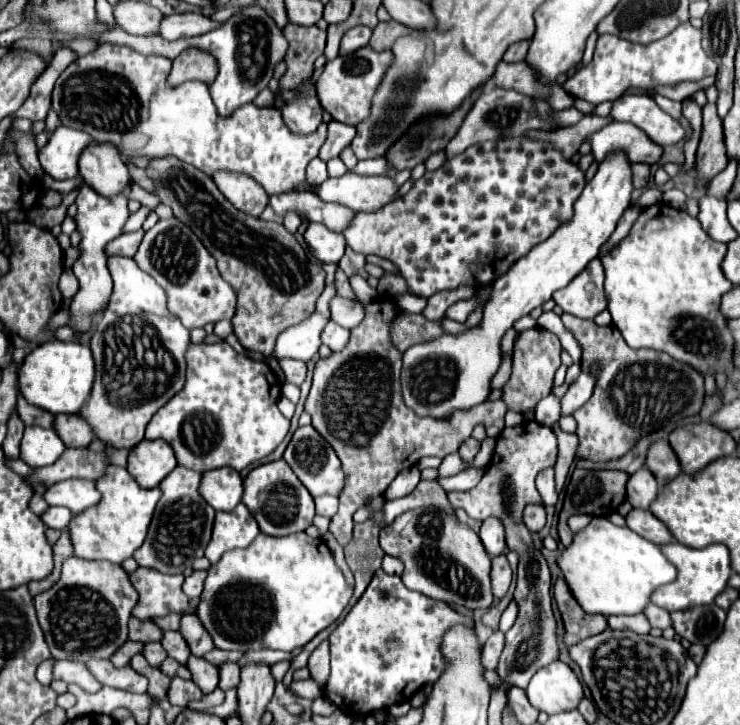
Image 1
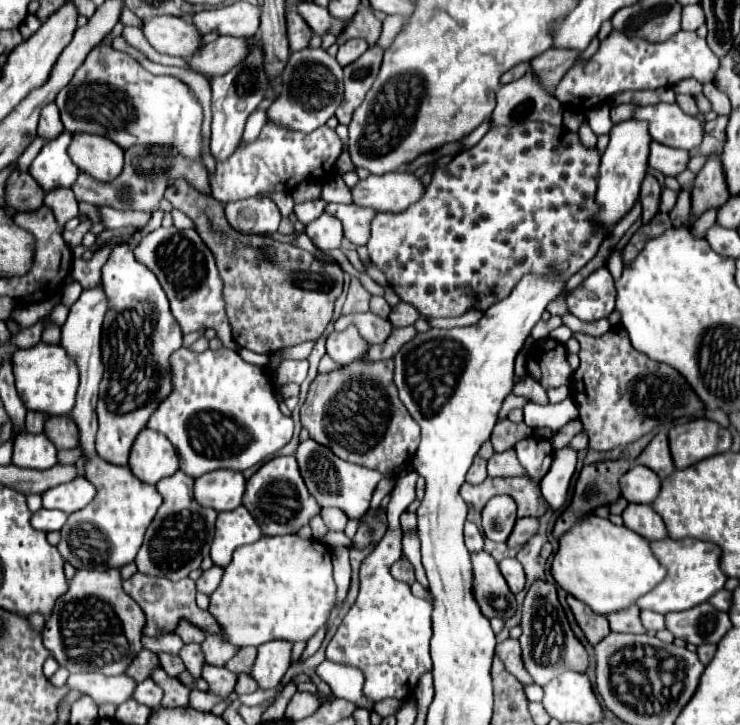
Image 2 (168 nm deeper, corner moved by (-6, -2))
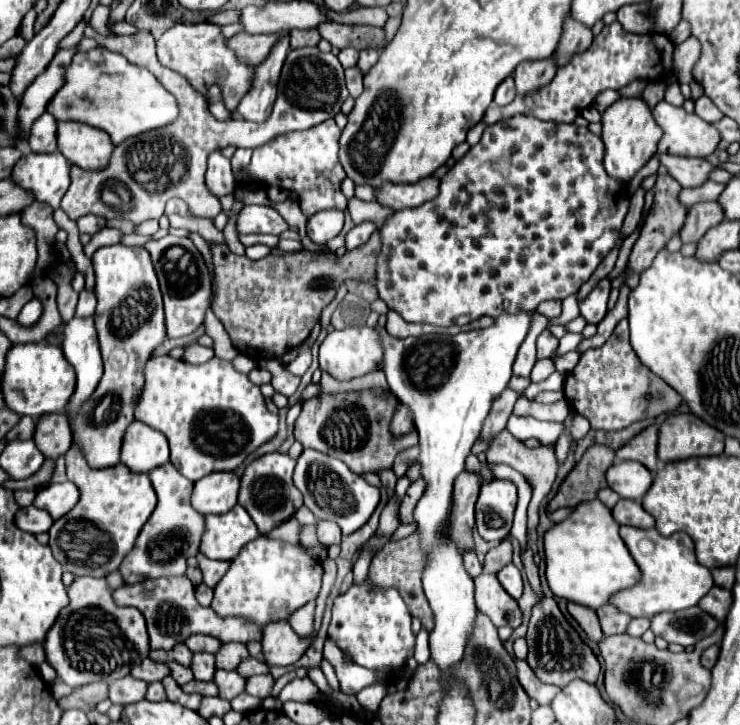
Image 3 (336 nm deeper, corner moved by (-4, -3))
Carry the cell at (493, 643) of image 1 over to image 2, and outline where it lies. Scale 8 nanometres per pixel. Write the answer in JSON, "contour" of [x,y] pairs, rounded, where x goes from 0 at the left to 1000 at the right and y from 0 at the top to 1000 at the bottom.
{"contour":[[[686,880],[684,886],[678,886],[678,888],[670,891],[670,899],[673,899],[673,905],[681,910],[684,924],[686,924],[689,930],[695,930],[708,946],[722,943],[722,938],[716,935],[716,930],[714,930],[711,921],[705,919],[705,908],[703,908],[703,886],[700,886],[700,883]]]}

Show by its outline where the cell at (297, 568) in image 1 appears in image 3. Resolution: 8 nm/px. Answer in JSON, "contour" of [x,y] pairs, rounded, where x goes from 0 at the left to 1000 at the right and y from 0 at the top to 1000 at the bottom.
{"contour":[[[351,738],[314,771],[311,785],[289,812],[284,837],[297,851],[330,851],[357,868],[368,857],[389,857],[400,840],[424,829],[435,807],[435,790],[435,777],[419,768],[411,754]]]}

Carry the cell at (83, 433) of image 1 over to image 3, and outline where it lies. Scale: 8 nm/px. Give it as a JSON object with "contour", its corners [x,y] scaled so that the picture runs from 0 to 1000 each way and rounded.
{"contour":[[[86,570],[57,572],[49,583],[46,608],[65,633],[78,633],[89,628],[97,614],[97,592],[92,575]]]}

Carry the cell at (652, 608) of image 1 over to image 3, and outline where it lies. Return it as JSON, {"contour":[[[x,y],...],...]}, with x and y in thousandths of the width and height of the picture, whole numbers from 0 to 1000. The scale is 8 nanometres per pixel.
{"contour":[[[854,854],[846,873],[854,876],[854,879],[865,879],[873,868],[878,868],[878,854]]]}

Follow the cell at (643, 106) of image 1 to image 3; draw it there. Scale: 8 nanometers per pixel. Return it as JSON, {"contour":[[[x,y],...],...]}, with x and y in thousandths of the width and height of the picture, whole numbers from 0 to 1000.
{"contour":[[[892,139],[881,150],[881,159],[895,178],[895,192],[889,197],[892,211],[954,217],[973,194],[965,172],[954,170],[938,156],[927,156],[924,148],[911,148]]]}

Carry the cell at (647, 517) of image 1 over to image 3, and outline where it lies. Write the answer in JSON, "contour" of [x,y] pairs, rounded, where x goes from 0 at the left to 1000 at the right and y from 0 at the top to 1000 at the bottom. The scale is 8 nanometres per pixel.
{"contour":[[[838,688],[832,694],[832,699],[827,702],[830,716],[838,724],[851,724],[851,727],[862,727],[862,730],[881,730],[886,727],[886,719],[878,708],[870,705],[870,699],[862,691],[849,691],[849,688]]]}

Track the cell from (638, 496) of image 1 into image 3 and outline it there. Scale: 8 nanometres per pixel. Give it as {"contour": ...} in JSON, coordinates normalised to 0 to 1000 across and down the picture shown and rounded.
{"contour":[[[830,639],[822,647],[822,669],[843,688],[868,691],[881,669],[881,652],[868,639]]]}

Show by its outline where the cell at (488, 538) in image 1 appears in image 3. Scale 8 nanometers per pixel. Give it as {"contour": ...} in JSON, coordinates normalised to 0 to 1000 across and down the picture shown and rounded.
{"contour":[[[668,661],[651,669],[643,694],[643,730],[657,746],[678,746],[689,730],[697,702],[697,669]]]}

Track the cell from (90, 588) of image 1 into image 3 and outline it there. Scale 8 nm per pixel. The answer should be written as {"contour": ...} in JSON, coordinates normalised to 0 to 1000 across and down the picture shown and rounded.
{"contour":[[[103,796],[92,810],[95,832],[86,837],[59,881],[62,912],[95,948],[111,948],[135,937],[162,937],[178,917],[200,906],[200,873],[195,848],[184,837],[162,837],[151,826],[151,812],[135,796]]]}

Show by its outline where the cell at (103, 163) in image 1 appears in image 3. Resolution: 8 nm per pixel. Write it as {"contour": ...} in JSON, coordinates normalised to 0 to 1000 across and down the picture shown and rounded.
{"contour":[[[78,170],[78,208],[103,230],[132,236],[151,217],[154,200],[143,181],[114,170]]]}

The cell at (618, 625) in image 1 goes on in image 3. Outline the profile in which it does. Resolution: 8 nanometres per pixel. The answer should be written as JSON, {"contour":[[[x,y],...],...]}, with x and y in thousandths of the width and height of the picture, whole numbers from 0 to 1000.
{"contour":[[[827,832],[811,837],[808,843],[808,851],[811,851],[811,862],[814,862],[814,870],[816,876],[835,876],[835,873],[846,873],[849,868],[849,859],[854,857],[851,848],[841,846],[838,840],[832,840]]]}

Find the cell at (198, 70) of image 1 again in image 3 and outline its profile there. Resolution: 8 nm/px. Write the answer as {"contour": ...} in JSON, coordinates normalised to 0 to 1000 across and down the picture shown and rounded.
{"contour":[[[319,46],[305,57],[305,62],[319,73],[322,81],[335,87],[338,92],[346,92],[346,87],[354,87],[368,68],[368,59],[373,59],[373,48],[335,48],[335,46]]]}

